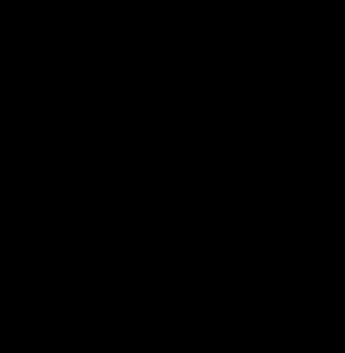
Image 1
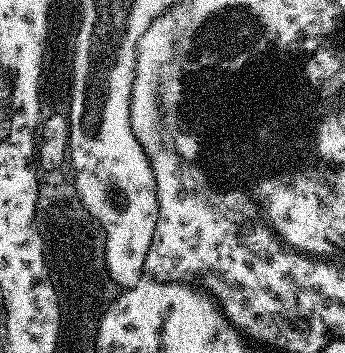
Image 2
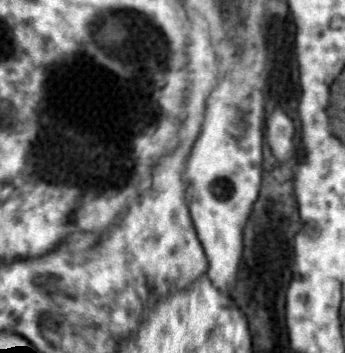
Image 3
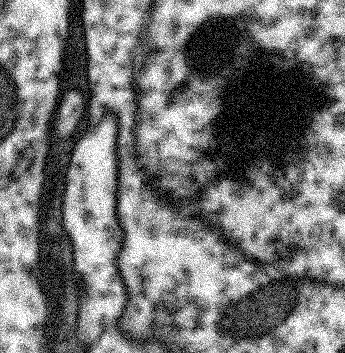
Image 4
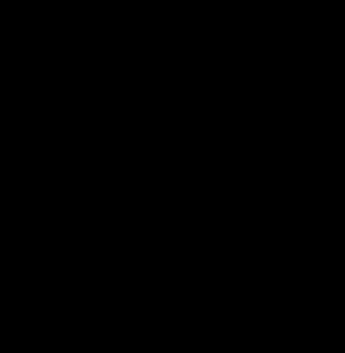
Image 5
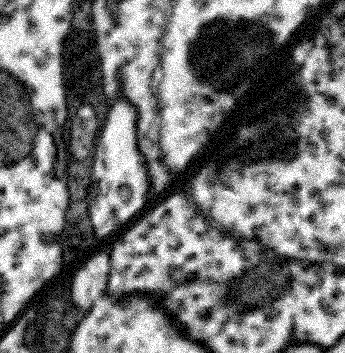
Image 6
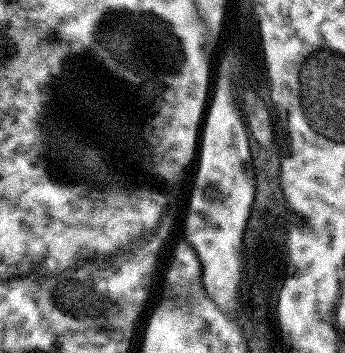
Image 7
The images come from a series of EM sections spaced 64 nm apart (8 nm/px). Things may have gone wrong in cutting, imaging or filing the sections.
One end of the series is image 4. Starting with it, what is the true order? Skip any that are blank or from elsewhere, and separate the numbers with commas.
4, 6, 7, 3, 2

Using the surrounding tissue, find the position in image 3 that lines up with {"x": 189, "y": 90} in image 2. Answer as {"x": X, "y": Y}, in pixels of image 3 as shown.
{"x": 156, "y": 92}

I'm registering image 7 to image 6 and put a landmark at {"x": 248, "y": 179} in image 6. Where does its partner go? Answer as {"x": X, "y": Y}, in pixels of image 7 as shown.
{"x": 98, "y": 202}

